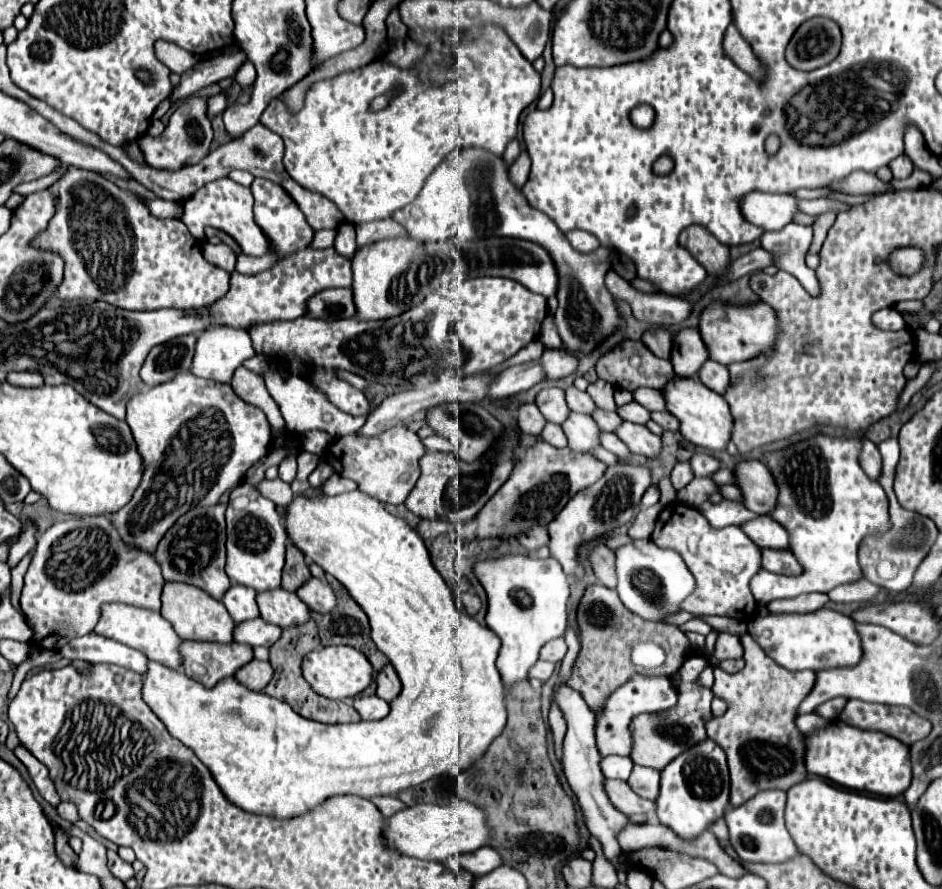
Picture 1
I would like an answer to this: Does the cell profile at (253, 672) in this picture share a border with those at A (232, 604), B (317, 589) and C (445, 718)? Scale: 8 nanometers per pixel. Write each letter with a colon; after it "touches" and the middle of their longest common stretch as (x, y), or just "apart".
A: apart
B: apart
C: touches (246, 685)

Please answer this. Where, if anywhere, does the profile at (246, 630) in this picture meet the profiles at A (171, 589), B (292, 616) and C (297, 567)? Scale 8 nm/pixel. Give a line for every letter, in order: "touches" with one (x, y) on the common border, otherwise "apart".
A: touches (232, 632)
B: touches (269, 622)
C: apart

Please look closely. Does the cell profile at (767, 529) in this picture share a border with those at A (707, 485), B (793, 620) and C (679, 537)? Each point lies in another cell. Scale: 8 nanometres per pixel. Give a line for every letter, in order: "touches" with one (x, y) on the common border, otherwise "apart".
A: apart
B: apart
C: touches (749, 537)

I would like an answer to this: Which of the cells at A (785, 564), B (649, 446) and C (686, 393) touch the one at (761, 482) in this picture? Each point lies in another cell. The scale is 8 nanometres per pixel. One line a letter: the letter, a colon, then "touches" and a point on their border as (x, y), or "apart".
A: apart
B: apart
C: apart

